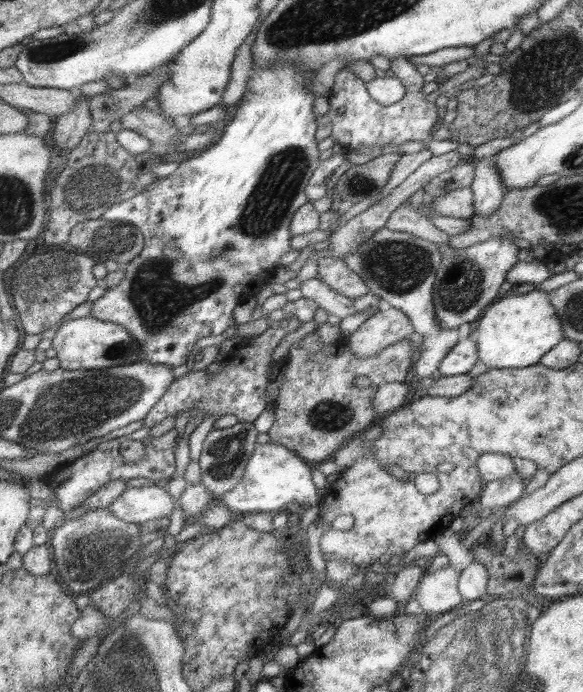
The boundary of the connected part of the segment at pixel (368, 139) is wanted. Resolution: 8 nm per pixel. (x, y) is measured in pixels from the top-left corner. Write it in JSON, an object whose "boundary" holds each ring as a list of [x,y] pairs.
{"boundary":[[[406,56],[393,57],[390,60],[390,70],[393,72],[394,77],[398,78],[403,85],[405,94],[401,100],[390,107],[381,106],[377,101],[373,100],[369,96],[363,80],[351,73],[349,69],[347,70],[343,67],[335,73],[333,86],[331,86],[327,95],[330,110],[325,115],[329,125],[330,138],[334,144],[341,145],[341,148],[345,151],[355,152],[361,150],[361,148],[370,147],[383,149],[386,144],[398,146],[407,141],[418,141],[422,145],[427,146],[432,140],[433,125],[437,122],[437,107],[434,102],[425,100],[426,94],[421,91],[421,87],[424,85],[423,75],[417,71],[417,65],[407,60]]]}

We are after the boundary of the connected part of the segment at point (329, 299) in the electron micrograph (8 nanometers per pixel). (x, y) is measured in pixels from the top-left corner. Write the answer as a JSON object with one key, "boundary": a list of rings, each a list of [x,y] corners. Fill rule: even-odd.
{"boundary":[[[315,277],[301,281],[298,289],[303,298],[313,300],[327,314],[333,314],[341,319],[367,309],[377,309],[377,305],[380,303],[385,305],[379,296],[370,291],[359,296],[359,298],[348,298],[335,292],[335,290],[331,290],[327,284]]]}

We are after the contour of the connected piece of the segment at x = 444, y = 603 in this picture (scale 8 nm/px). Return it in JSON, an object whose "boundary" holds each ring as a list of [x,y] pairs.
{"boundary":[[[451,565],[435,572],[425,571],[412,596],[419,605],[419,612],[436,617],[463,605],[457,589],[459,576],[460,572]]]}

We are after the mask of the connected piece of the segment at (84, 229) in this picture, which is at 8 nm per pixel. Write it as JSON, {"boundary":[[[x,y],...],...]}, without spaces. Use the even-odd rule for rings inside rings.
{"boundary":[[[101,216],[75,224],[70,231],[67,247],[88,255],[96,262],[113,260],[126,264],[138,256],[143,244],[144,237],[134,226]]]}

